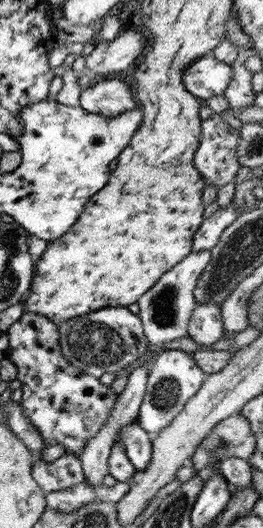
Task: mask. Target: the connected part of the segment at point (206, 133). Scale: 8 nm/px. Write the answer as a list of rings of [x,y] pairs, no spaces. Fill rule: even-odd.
[[[229,110],[214,113],[211,119],[201,122],[201,142],[193,159],[193,165],[205,178],[205,185],[213,184],[220,189],[235,180],[241,165],[237,161],[236,146],[238,145],[238,132],[243,123]]]

